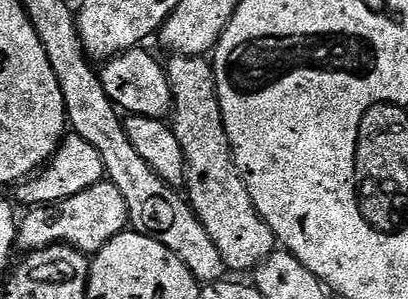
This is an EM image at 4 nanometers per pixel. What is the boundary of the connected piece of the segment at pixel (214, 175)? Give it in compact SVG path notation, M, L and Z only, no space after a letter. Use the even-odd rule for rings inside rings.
M197 54L189 56L177 56L173 61L168 61L167 71L171 90L173 91L173 110L171 113L171 127L173 133L179 138L179 146L183 146L186 170L185 184L187 199L201 219L201 225L211 234L211 242L219 250L226 269L237 272L245 272L256 269L258 264L274 252L275 237L271 226L255 210L251 202L251 194L247 186L241 181L241 174L237 171L237 165L233 163L233 151L229 148L229 139L225 133L225 124L221 120L221 107L217 101L217 83L213 77L213 66L208 59Z

